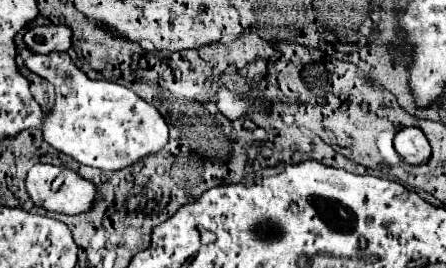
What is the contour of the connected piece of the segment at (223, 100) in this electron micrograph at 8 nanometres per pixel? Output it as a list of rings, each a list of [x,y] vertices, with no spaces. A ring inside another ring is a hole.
[[[221,89],[217,93],[217,105],[219,105],[219,111],[233,121],[233,119],[243,117],[247,113],[249,97],[235,97],[231,91]]]

